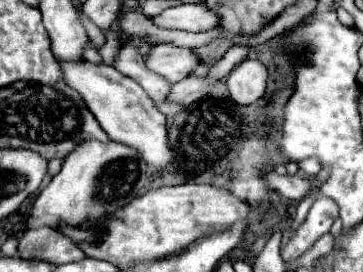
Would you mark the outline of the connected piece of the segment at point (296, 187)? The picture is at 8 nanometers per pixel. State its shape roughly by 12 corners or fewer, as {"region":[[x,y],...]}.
{"region":[[277,175],[263,177],[267,189],[287,199],[303,199],[315,179],[297,175]]}

